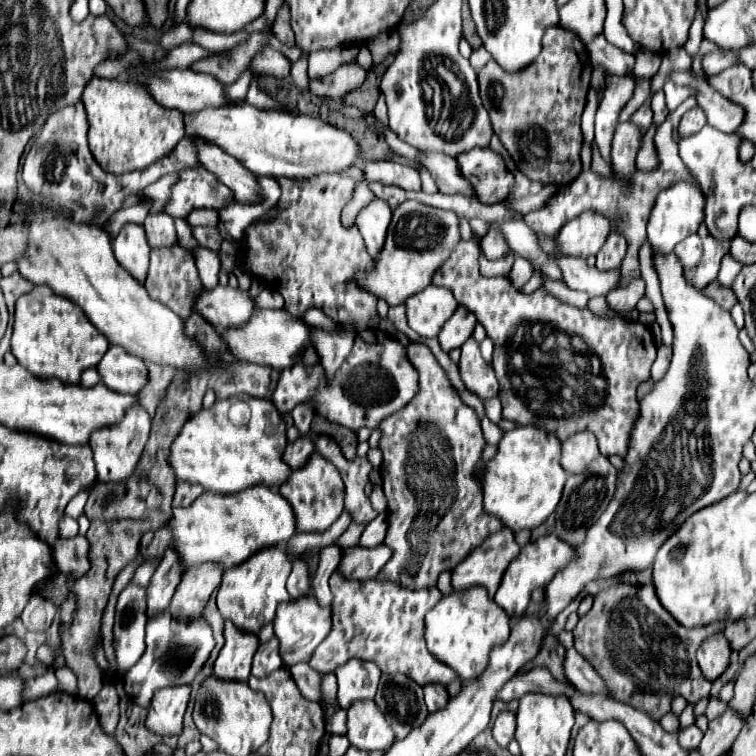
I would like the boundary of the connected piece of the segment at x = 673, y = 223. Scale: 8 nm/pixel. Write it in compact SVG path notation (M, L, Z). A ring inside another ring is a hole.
M681 181L661 191L647 223L647 239L651 243L651 249L663 255L673 253L677 243L681 243L691 233L697 233L697 227L703 221L703 207L705 207L705 197L697 185Z

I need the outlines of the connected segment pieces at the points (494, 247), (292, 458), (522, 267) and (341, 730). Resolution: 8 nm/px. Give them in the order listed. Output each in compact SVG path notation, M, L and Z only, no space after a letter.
M489 223L489 231L487 231L485 239L481 239L481 247L483 247L487 259L503 259L511 251L501 227L495 223Z
M299 437L295 443L289 443L285 453L283 453L283 459L291 465L291 469L299 469L307 463L309 455L315 453L315 445L309 437Z
M515 257L515 263L513 263L513 269L511 269L511 273L509 273L509 279L511 279L511 283L517 287L517 289L521 289L531 277L535 275L535 269L533 269L533 265L531 265L531 261L527 261L525 257Z
M338 706L335 713L326 721L325 729L331 734L345 735L346 711Z

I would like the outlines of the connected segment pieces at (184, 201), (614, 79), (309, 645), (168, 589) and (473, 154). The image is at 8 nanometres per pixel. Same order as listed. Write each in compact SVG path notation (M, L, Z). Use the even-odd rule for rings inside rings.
M199 165L181 171L181 177L173 187L173 195L163 212L176 219L184 219L193 209L199 207L221 209L231 199L233 191L227 189L223 183L219 183L219 179L211 175L211 171Z
M607 70L605 74L605 93L599 111L595 115L595 141L601 149L603 159L611 163L611 143L615 129L619 125L619 113L625 107L625 103L631 99L636 83L634 80L622 80L621 77L612 75Z
M309 593L309 595L303 595L299 599L281 603L277 607L277 617L275 617L273 625L275 625L275 635L279 637L279 649L281 649L283 663L287 663L287 667L295 665L299 661L307 663L311 659L315 647L331 631L331 609L319 605L319 601L315 599L315 595Z
M167 549L147 587L147 617L155 617L169 607L175 587L181 581L181 573L183 567L179 567L177 553Z
M473 149L457 157L461 173L471 181L479 201L499 203L505 201L515 185L513 173L507 169L503 157L495 151Z

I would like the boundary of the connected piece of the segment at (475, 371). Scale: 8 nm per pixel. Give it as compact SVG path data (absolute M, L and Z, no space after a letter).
M469 337L461 347L459 369L461 369L461 377L463 377L463 383L467 385L467 389L477 393L481 399L497 397L499 383L495 379L495 372L491 363L487 363L481 357L479 343L473 337Z

